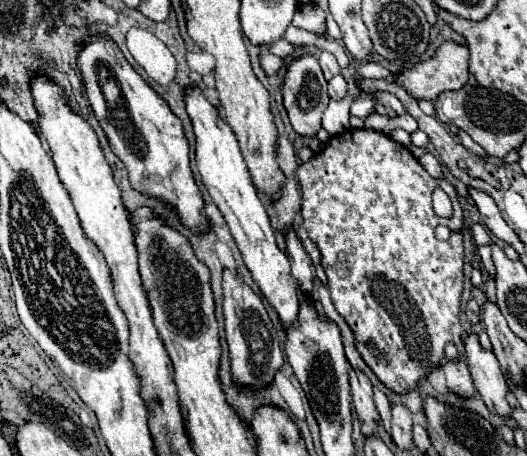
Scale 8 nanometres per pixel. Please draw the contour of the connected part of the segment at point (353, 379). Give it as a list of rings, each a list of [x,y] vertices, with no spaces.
[[[353,368],[349,370],[349,382],[351,382],[351,396],[355,402],[355,410],[363,420],[363,434],[375,434],[375,426],[379,420],[379,414],[373,404],[373,386],[371,380],[365,376],[363,370]]]

